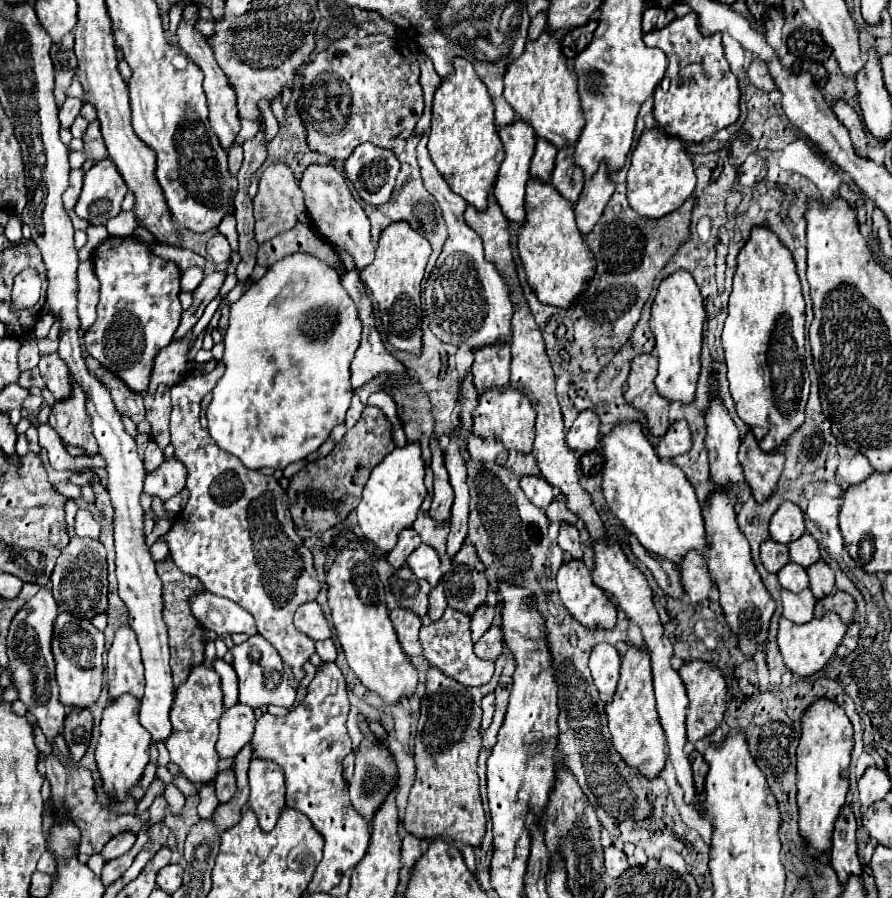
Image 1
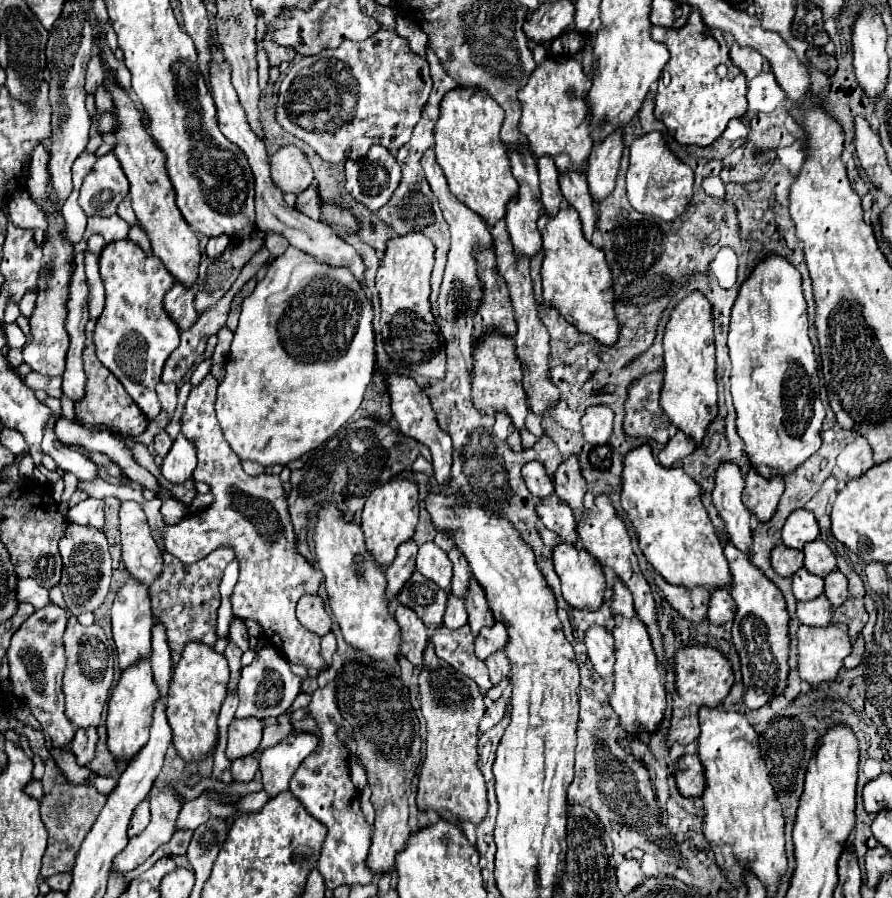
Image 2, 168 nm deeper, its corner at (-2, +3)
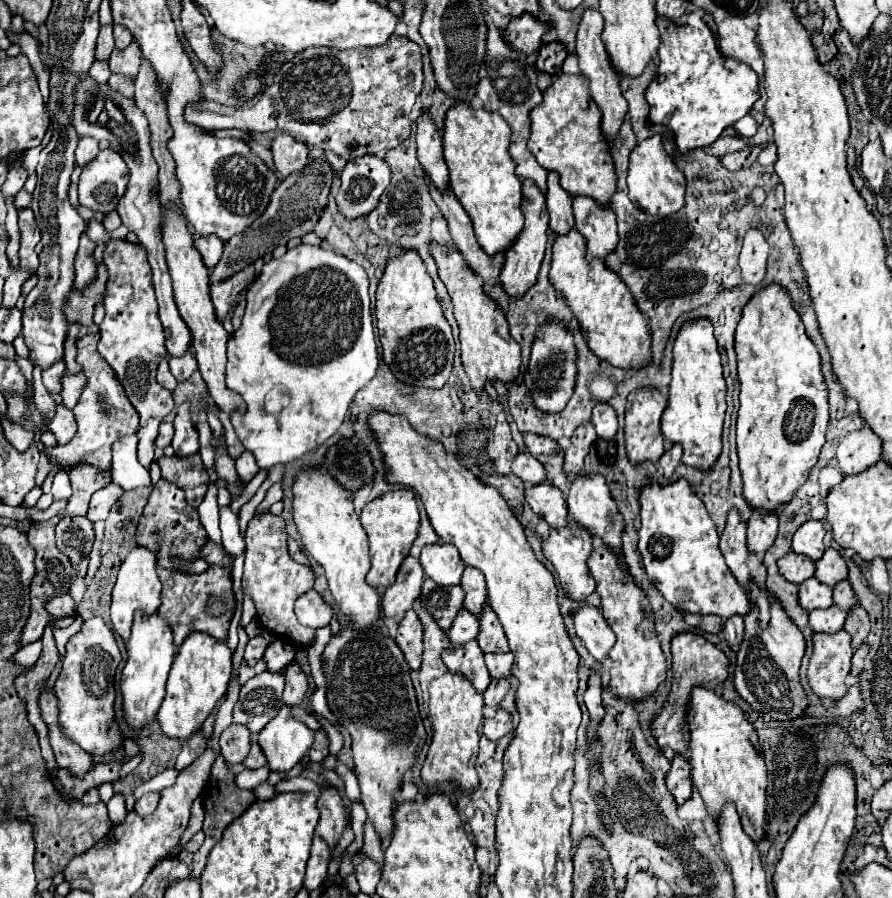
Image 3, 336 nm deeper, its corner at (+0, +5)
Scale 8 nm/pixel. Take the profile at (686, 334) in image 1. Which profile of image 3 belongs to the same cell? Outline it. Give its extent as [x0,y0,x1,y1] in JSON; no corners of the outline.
[662,320,726,470]

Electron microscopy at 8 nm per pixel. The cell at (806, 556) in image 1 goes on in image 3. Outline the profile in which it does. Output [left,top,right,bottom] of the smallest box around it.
[816,548,848,586]

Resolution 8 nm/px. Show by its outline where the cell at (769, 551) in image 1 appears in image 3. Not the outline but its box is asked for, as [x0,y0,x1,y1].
[778,552,816,584]

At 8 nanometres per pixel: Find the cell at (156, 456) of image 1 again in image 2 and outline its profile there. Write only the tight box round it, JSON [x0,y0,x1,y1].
[154,432,172,456]

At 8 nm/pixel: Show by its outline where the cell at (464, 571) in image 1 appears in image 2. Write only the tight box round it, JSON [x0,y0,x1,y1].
[464,576,494,636]

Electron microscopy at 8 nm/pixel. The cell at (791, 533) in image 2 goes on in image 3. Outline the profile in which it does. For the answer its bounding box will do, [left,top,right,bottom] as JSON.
[792,520,826,560]

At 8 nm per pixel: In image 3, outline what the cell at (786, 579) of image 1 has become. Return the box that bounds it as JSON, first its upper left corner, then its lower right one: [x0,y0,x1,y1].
[800,578,832,610]

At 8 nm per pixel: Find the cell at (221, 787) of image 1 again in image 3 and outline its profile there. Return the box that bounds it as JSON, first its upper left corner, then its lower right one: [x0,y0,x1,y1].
[244,742,266,768]

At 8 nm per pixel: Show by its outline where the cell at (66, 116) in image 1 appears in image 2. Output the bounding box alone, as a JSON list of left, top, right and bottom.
[86,56,104,94]

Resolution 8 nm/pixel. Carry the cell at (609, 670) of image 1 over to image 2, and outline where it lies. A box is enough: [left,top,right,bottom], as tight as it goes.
[584,626,614,678]

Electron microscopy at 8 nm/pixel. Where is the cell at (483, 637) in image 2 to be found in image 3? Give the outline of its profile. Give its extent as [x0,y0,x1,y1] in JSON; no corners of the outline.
[486,652,512,680]

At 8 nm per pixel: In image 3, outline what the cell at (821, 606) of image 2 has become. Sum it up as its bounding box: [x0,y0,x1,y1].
[810,606,846,634]

